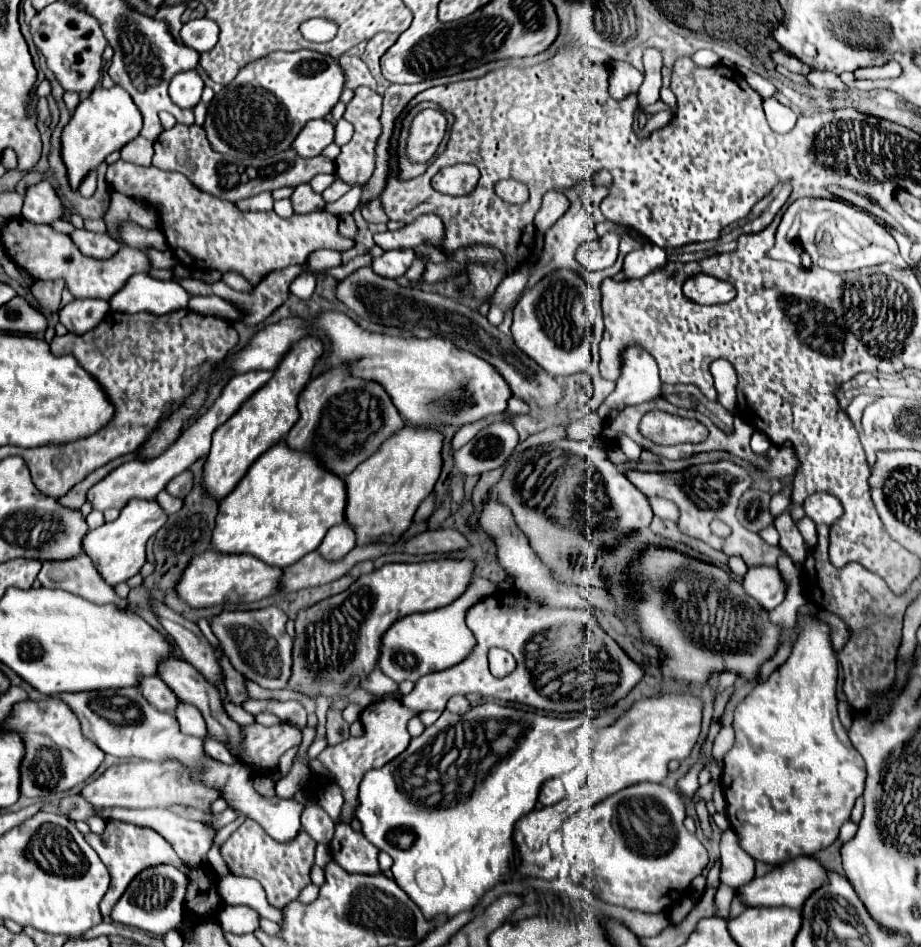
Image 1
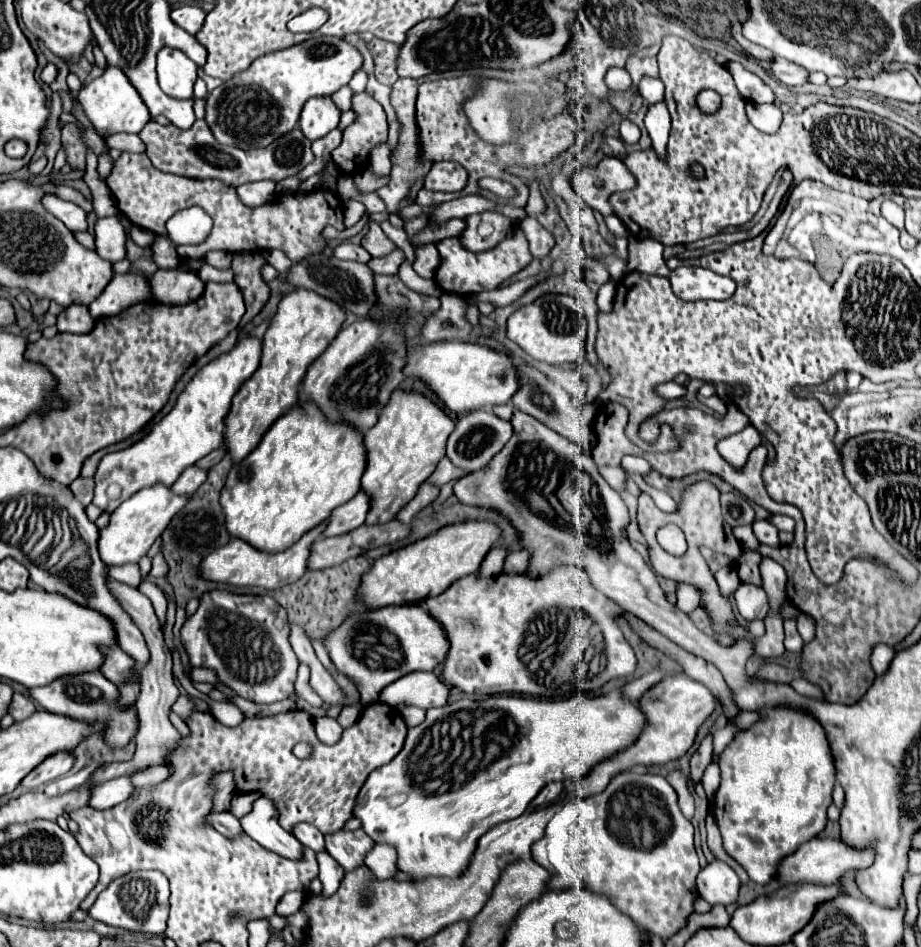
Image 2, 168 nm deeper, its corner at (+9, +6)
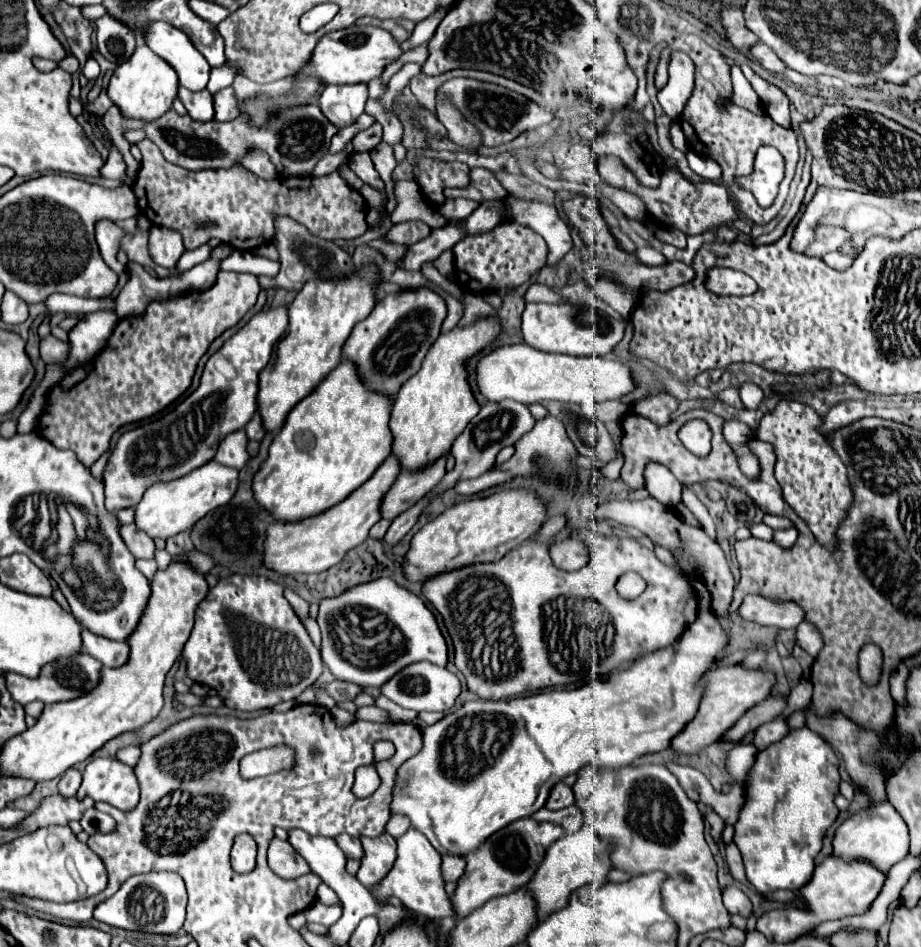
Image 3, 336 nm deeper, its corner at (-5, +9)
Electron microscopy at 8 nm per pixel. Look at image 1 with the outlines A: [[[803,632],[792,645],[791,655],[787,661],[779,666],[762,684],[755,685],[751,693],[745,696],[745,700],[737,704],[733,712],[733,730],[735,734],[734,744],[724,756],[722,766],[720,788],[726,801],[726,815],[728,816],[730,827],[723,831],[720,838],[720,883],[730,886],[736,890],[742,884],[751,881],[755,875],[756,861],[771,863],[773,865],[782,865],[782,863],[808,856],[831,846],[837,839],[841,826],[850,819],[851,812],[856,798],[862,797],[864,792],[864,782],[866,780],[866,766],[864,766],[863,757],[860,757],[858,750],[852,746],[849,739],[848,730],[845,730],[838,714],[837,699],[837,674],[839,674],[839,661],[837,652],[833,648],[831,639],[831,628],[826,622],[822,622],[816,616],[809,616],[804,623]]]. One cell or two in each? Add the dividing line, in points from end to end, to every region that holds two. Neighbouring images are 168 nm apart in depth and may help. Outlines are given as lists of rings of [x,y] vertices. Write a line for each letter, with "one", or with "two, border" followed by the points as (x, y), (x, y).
A: two, border (730, 827), (740, 838), (740, 845), (755, 861)

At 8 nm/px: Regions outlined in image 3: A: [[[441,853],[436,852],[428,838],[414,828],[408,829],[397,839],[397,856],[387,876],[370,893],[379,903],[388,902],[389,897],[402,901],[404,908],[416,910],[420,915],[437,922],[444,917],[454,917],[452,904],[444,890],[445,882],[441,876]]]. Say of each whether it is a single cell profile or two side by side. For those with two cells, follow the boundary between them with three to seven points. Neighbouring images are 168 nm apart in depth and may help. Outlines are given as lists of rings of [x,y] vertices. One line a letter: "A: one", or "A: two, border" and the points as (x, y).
A: one

